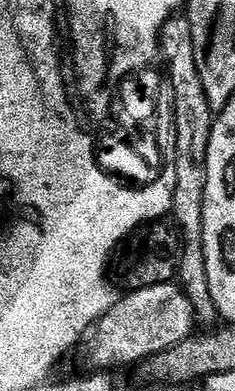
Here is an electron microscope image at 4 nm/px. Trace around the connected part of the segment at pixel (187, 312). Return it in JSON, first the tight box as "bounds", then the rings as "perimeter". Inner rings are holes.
{"bounds":[83,283,194,370],"perimeter":[[[179,283],[147,284],[145,288],[136,288],[129,296],[123,295],[89,331],[83,345],[88,364],[92,367],[89,369],[112,370],[108,368],[120,368],[123,364],[139,365],[148,357],[170,350],[189,339],[194,332],[192,320],[192,303]]]}

